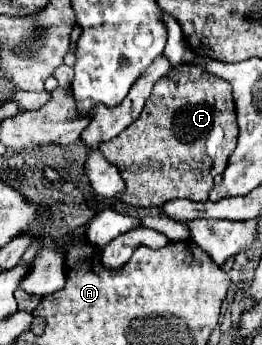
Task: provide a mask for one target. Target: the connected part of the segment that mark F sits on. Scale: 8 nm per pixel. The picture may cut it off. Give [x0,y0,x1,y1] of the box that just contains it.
[99,64,237,208]

